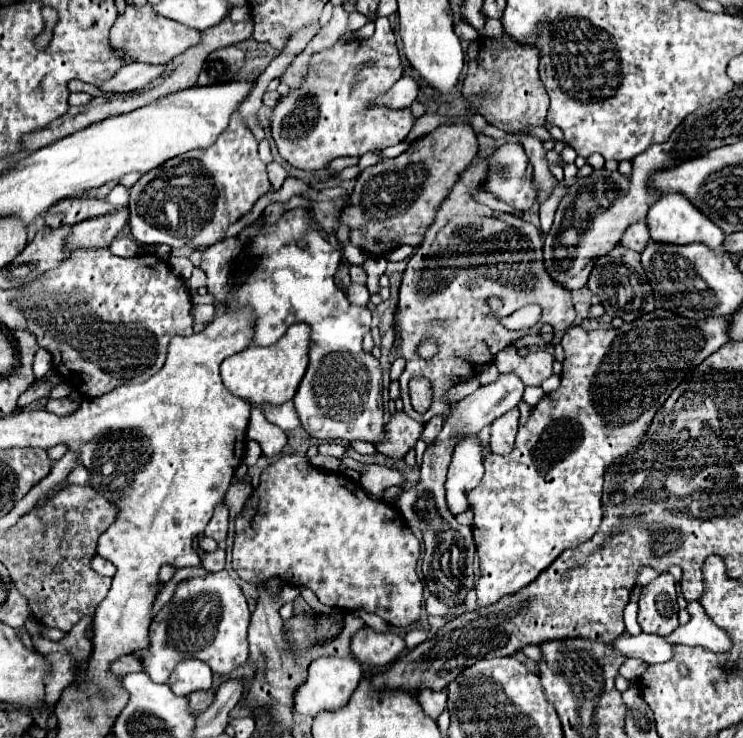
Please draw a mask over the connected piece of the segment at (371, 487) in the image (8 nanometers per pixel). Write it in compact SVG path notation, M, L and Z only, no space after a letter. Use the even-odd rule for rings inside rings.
M343 454L343 458L341 458L339 472L343 472L343 470L357 470L359 474L363 474L363 490L373 500L381 500L385 488L401 486L405 482L405 478L397 470L385 468L385 466L375 466L375 464L363 464L363 462L353 460L349 454Z

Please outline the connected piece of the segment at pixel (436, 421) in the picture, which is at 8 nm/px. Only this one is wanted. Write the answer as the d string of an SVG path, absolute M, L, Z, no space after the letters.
M433 418L431 422L425 424L425 430L423 430L423 442L425 442L427 446L431 446L431 444L435 442L433 438L437 438L437 434L441 432L441 426L443 426L443 418Z

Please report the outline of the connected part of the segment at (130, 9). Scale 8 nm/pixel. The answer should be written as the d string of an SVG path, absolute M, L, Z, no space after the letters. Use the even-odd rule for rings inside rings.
M151 4L145 6L127 6L125 14L115 20L111 28L109 44L117 52L121 60L131 62L143 62L143 64L165 64L185 52L189 46L197 44L201 34L195 28L187 28L179 22L173 22L169 18L163 18L159 14L153 14Z

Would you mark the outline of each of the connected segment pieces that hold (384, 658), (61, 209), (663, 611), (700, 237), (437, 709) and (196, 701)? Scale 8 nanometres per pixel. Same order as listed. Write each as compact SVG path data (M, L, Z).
M363 626L351 636L351 652L369 668L383 668L405 650L405 640L395 632L377 632Z
M65 198L57 204L51 206L51 210L45 214L45 222L51 228L59 226L73 226L77 222L83 222L87 218L95 216L105 216L115 212L115 206L111 206L105 200L95 200L95 198Z
M661 574L643 586L639 598L639 624L641 632L667 636L679 628L677 590L671 574Z
M667 194L661 196L647 214L647 228L651 232L653 242L667 242L667 244L705 244L711 248L719 248L725 240L725 234L721 228L717 228L709 218L705 218L699 210L695 210L687 198L681 198L679 194Z
M423 688L423 690L417 690L417 700L423 706L427 716L437 718L447 708L447 690L433 692L429 688Z
M209 688L207 692L193 692L193 694L189 696L189 702L191 702L193 712L195 712L195 714L205 712L205 710L211 706L213 698L215 698L215 690L213 690L213 688Z

